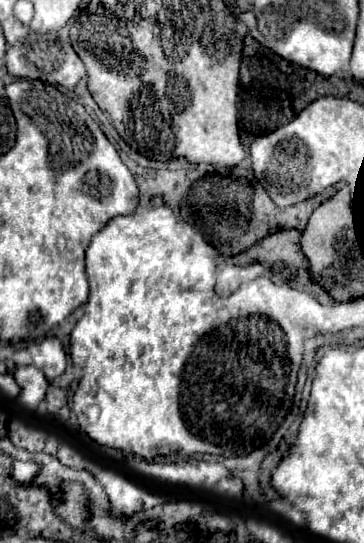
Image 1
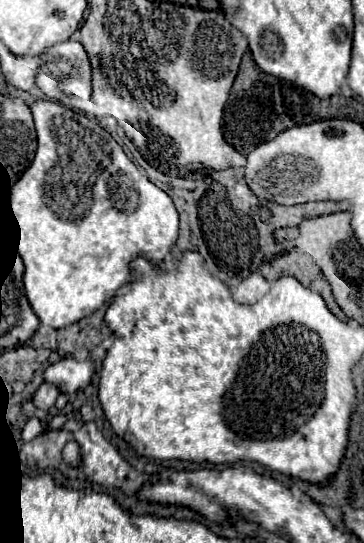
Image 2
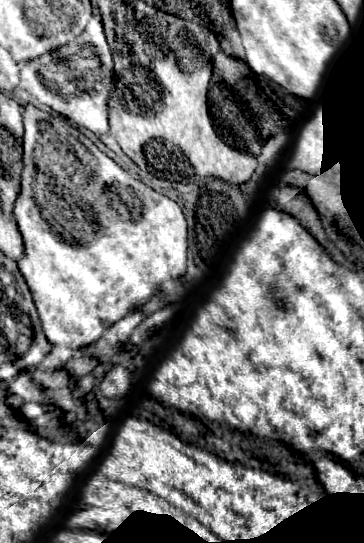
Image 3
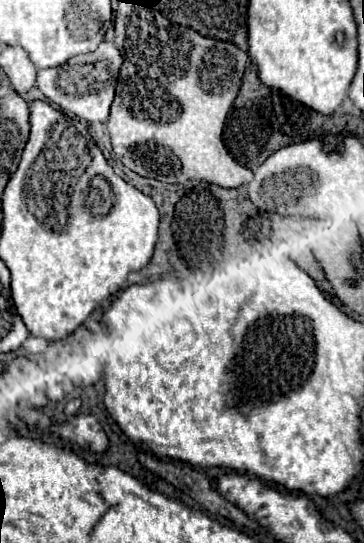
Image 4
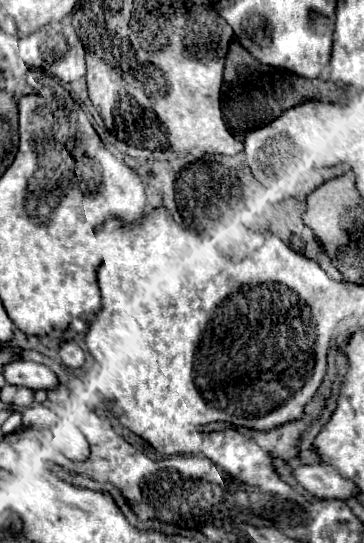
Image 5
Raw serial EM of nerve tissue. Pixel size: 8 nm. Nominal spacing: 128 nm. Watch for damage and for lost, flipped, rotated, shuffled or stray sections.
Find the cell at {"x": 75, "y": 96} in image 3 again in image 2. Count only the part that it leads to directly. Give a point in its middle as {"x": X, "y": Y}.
{"x": 63, "y": 72}

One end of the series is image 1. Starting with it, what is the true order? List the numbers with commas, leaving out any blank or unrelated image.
1, 5, 2, 4, 3

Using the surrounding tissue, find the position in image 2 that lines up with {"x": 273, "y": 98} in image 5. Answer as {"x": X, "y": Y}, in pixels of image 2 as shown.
{"x": 283, "y": 104}

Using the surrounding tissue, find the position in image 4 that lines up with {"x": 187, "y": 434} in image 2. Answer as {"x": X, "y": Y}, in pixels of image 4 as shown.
{"x": 180, "y": 425}

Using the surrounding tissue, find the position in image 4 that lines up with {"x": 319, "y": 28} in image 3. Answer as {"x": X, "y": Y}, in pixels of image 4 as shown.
{"x": 331, "y": 41}

